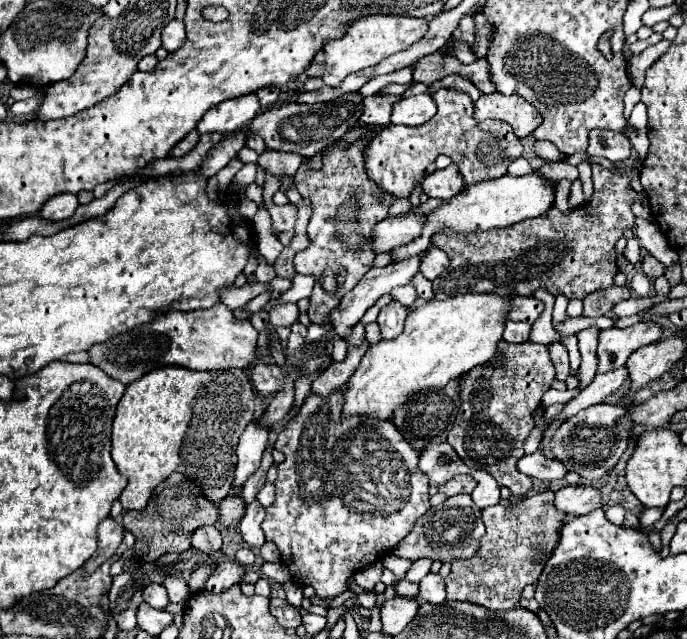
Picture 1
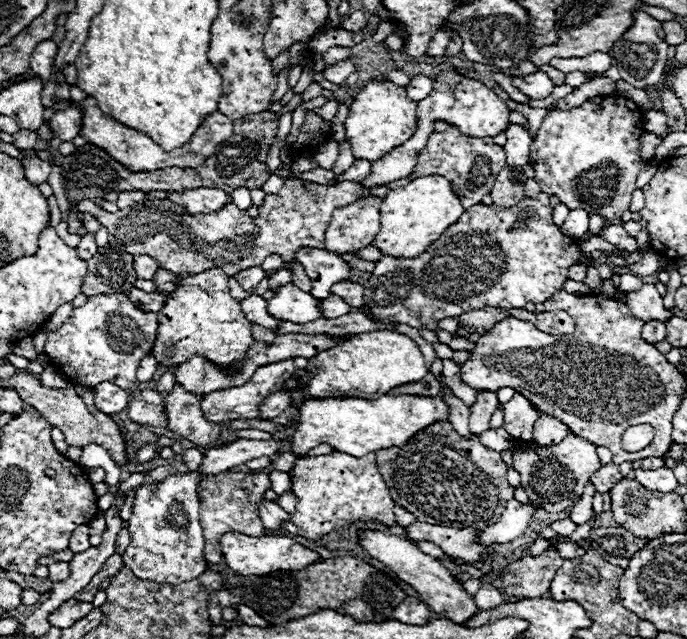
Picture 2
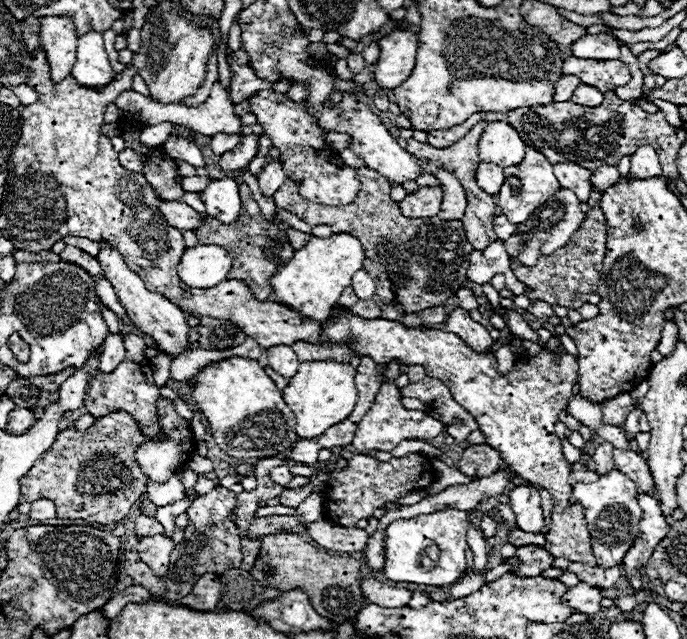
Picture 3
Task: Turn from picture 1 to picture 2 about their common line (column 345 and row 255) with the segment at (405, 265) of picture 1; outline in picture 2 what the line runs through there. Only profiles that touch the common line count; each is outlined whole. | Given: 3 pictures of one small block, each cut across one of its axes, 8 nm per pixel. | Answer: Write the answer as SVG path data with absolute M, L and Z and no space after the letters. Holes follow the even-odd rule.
M302 248L294 256L306 270L312 282L312 296L324 300L330 296L330 288L336 282L346 282L350 278L350 266L338 254L316 250L316 248Z

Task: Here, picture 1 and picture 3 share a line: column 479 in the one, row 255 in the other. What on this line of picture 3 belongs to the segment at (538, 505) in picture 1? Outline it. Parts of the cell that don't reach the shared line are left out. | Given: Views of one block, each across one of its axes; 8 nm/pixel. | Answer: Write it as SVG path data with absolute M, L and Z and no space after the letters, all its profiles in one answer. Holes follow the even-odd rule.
M594 188L588 200L590 214L584 218L580 230L572 234L572 242L564 246L564 250L556 250L556 254L548 258L540 258L540 262L528 270L526 266L520 266L518 262L512 262L512 272L516 278L532 288L528 298L532 300L544 300L552 306L566 306L578 310L584 302L588 302L588 296L596 292L596 284L600 282L600 272L604 266L604 252L606 252L606 216L600 208L602 190Z

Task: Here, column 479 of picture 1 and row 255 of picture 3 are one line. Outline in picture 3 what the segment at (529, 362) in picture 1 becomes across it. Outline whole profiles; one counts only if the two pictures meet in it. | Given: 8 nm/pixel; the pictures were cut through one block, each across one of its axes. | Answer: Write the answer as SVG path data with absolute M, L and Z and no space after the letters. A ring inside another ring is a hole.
M356 168L356 174L360 176L360 192L352 204L324 206L310 202L298 194L298 184L294 180L284 182L272 200L278 208L292 212L310 226L328 224L332 232L346 232L360 238L366 258L380 262L388 270L394 292L406 312L418 312L428 306L444 304L466 282L468 256L474 248L466 240L464 224L460 220L440 220L438 216L420 220L406 218L390 198L390 182L386 176L372 168Z

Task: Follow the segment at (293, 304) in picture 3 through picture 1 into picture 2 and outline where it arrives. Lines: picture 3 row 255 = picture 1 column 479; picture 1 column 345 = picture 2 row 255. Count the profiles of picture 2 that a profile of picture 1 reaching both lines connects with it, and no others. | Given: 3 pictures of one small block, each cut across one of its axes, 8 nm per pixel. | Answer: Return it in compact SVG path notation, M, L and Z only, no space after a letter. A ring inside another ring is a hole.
M422 176L408 182L406 186L388 190L380 206L380 234L372 244L388 256L414 258L422 254L432 242L436 242L444 230L448 230L448 226L458 222L462 214L464 208L460 204L460 198L444 176Z

